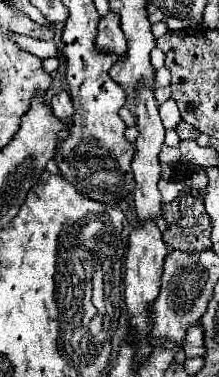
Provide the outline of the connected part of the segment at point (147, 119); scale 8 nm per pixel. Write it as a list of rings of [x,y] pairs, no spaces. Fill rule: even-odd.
[[[140,89],[136,93],[136,127],[140,131],[138,139],[136,139],[136,155],[132,161],[132,171],[134,171],[134,181],[136,181],[136,191],[134,191],[134,201],[136,201],[136,213],[140,221],[152,219],[156,221],[160,211],[162,211],[162,199],[160,199],[160,191],[156,187],[158,179],[160,179],[160,161],[158,161],[158,153],[160,147],[164,143],[164,125],[162,119],[158,115],[158,103],[154,99],[154,91],[146,91]]]

